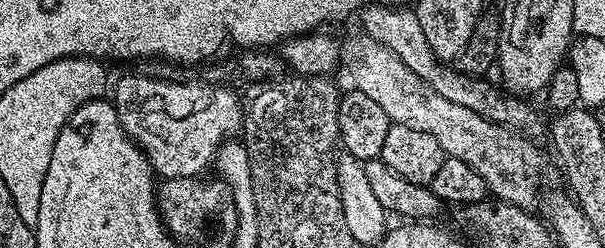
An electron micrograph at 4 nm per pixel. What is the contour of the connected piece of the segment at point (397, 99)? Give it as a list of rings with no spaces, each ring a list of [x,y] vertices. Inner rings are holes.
[[[362,34],[359,40],[345,41],[344,44],[344,68],[350,71],[350,80],[357,91],[368,94],[368,98],[373,98],[377,104],[384,109],[384,114],[395,124],[403,124],[412,130],[424,130],[424,134],[432,134],[436,142],[445,150],[447,156],[460,158],[460,162],[468,162],[480,178],[484,178],[487,189],[494,192],[499,201],[504,204],[514,204],[517,208],[527,210],[533,209],[534,191],[538,188],[538,171],[542,168],[542,152],[537,148],[538,144],[533,139],[527,139],[521,132],[512,128],[503,127],[488,118],[481,117],[473,110],[468,110],[459,103],[450,102],[441,94],[436,94],[431,86],[416,74],[412,73],[400,58],[388,50],[387,46],[382,46],[372,37]]]

